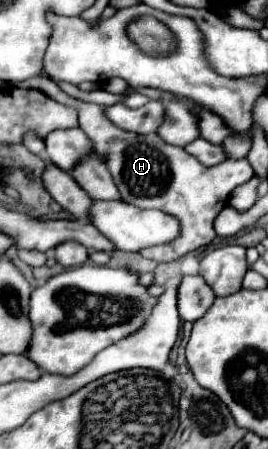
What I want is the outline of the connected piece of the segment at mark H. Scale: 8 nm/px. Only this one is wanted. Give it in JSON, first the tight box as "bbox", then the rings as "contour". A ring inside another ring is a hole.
{"bbox":[16,75,252,261],"contour":[[[46,75],[26,79],[22,83],[16,83],[16,87],[38,89],[62,105],[76,107],[80,111],[80,129],[90,137],[94,151],[104,157],[104,163],[106,163],[108,171],[112,173],[112,179],[120,191],[122,201],[126,201],[134,207],[140,207],[140,209],[158,209],[158,211],[170,213],[182,223],[182,235],[178,235],[178,239],[174,239],[174,243],[166,243],[162,247],[148,247],[146,251],[140,251],[140,255],[144,255],[148,259],[174,261],[190,251],[196,251],[196,249],[212,243],[212,239],[214,239],[212,223],[214,223],[216,215],[224,209],[230,193],[238,185],[252,179],[252,167],[250,167],[248,159],[238,159],[238,161],[230,159],[220,165],[206,167],[192,155],[186,155],[186,151],[182,147],[164,143],[156,133],[138,135],[138,133],[128,133],[128,131],[116,127],[114,123],[110,123],[104,117],[104,107],[68,97]]]}

